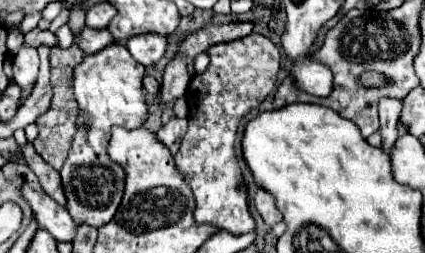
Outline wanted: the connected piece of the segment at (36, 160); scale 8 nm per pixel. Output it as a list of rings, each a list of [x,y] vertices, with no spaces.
[[[26,143],[26,145],[20,145],[20,151],[26,159],[26,165],[34,171],[34,175],[38,177],[42,189],[56,201],[64,207],[66,203],[66,197],[64,197],[64,191],[62,191],[62,183],[60,183],[60,175],[54,167],[50,167],[38,153],[36,149],[32,147],[32,143]]]

